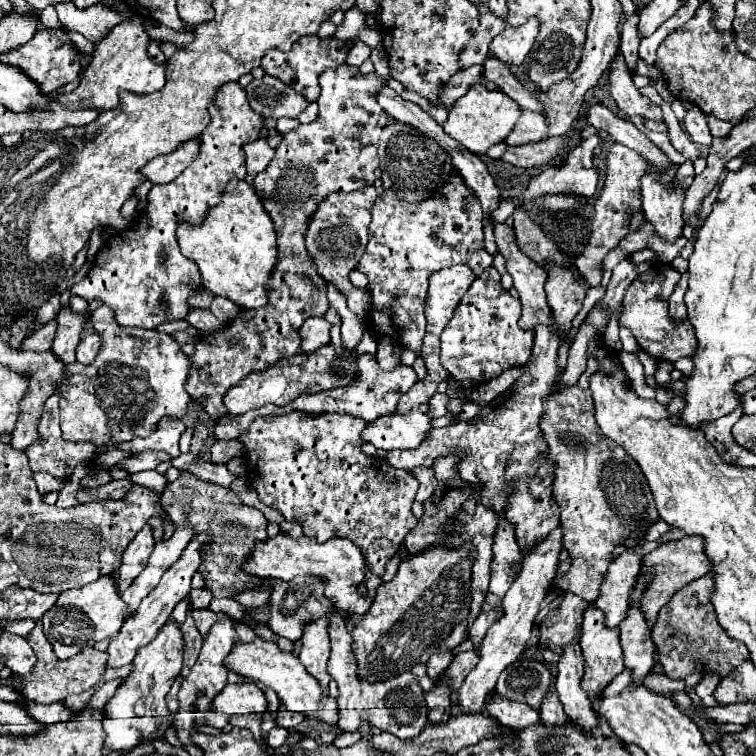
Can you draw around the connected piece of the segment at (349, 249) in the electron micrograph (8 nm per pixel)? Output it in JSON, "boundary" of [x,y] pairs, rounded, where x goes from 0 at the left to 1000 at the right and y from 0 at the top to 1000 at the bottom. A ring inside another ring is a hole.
{"boundary":[[[481,247],[481,250],[466,253],[466,255],[439,255],[439,261],[431,261],[423,269],[418,284],[413,287],[407,311],[405,311],[405,329],[415,340],[421,361],[431,372],[442,374],[458,390],[463,411],[476,419],[484,419],[492,393],[489,393],[487,382],[468,382],[460,369],[460,361],[474,351],[474,345],[484,329],[489,276],[492,276],[497,261],[500,261],[500,255],[495,247]]]}

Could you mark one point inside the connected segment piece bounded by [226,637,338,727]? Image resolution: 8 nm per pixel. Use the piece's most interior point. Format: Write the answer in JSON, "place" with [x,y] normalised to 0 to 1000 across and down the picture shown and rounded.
{"place":[349,874]}

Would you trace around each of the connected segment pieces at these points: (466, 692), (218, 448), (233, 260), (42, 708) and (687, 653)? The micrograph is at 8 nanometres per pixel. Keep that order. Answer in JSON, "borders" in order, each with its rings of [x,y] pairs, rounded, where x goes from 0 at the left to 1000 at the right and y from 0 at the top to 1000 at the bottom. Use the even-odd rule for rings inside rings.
{"borders":[[[[738,697],[735,702],[730,702],[693,739],[693,747],[690,747],[688,761],[683,763],[683,769],[677,771],[677,776],[667,787],[667,795],[664,795],[664,816],[646,832],[646,837],[643,837],[643,843],[640,843],[640,848],[635,853],[635,874],[632,874],[632,880],[619,890],[619,896],[614,898],[611,909],[606,911],[606,930],[603,933],[606,933],[606,938],[608,938],[611,946],[638,943],[643,919],[653,911],[653,906],[659,901],[659,893],[693,864],[696,848],[701,845],[701,832],[704,832],[706,816],[712,811],[712,803],[714,803],[717,792],[725,787],[728,771],[730,771],[730,766],[735,761],[741,724],[743,724],[743,700]]],[[[310,581],[310,583],[283,583],[280,591],[278,591],[278,599],[280,599],[280,610],[283,612],[302,612],[304,607],[312,607],[312,604],[320,604],[323,594],[317,591],[317,586]]],[[[307,237],[299,245],[291,269],[275,276],[270,295],[254,298],[238,292],[233,319],[243,340],[262,351],[267,380],[283,390],[302,393],[320,409],[339,409],[354,401],[349,377],[354,374],[368,340],[365,306],[341,258],[325,239]]],[[[42,927],[37,930],[37,946],[45,948],[53,956],[79,956],[79,954],[90,954],[98,943],[85,933],[85,930],[66,930],[66,933],[48,933]]],[[[931,761],[910,774],[905,774],[870,811],[870,821],[862,832],[862,845],[870,858],[873,877],[886,898],[905,898],[915,888],[939,890],[947,888],[955,896],[974,885],[981,874],[989,874],[989,858],[984,851],[971,848],[958,837],[952,824],[947,821],[944,803],[939,798],[939,787],[944,782],[942,761]]]]}

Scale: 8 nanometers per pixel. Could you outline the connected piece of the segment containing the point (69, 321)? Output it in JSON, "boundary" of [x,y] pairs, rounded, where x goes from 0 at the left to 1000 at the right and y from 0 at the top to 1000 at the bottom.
{"boundary":[[[79,409],[77,414],[77,438],[71,446],[69,467],[85,480],[98,480],[98,464],[106,451],[108,430],[116,425],[116,417],[103,417],[95,409]]]}

